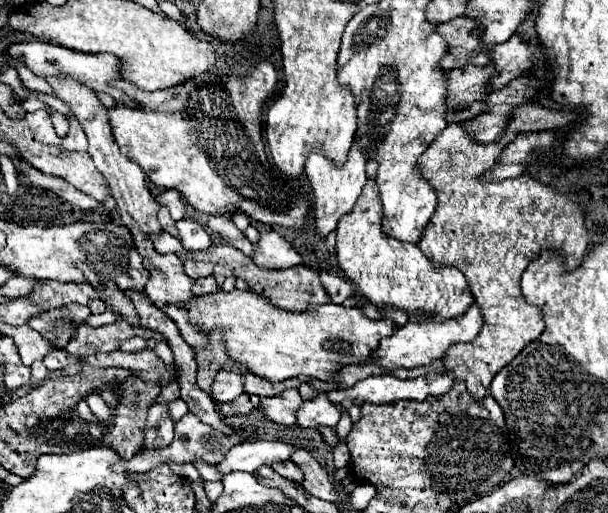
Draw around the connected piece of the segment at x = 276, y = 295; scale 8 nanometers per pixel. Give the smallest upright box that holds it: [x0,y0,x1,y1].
[151,231,329,313]

